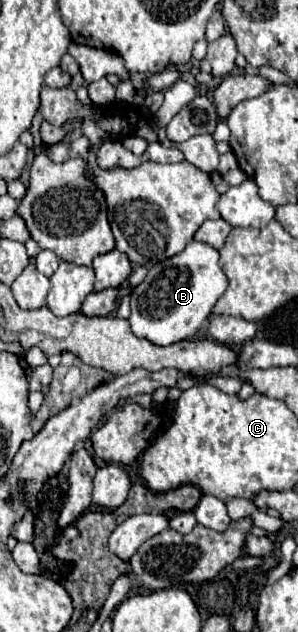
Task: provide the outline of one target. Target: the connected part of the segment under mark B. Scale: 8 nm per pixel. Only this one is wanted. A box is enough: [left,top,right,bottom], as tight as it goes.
[131,241,227,345]

